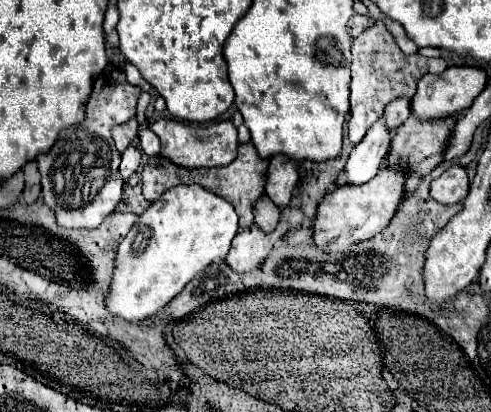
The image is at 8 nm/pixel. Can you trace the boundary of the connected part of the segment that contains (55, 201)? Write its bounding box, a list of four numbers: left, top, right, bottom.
[36,66,142,230]

